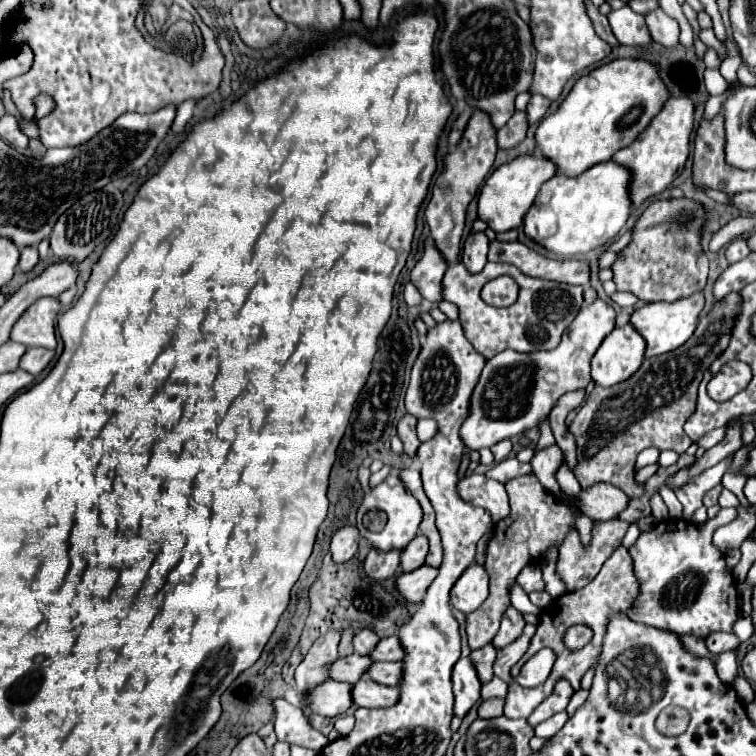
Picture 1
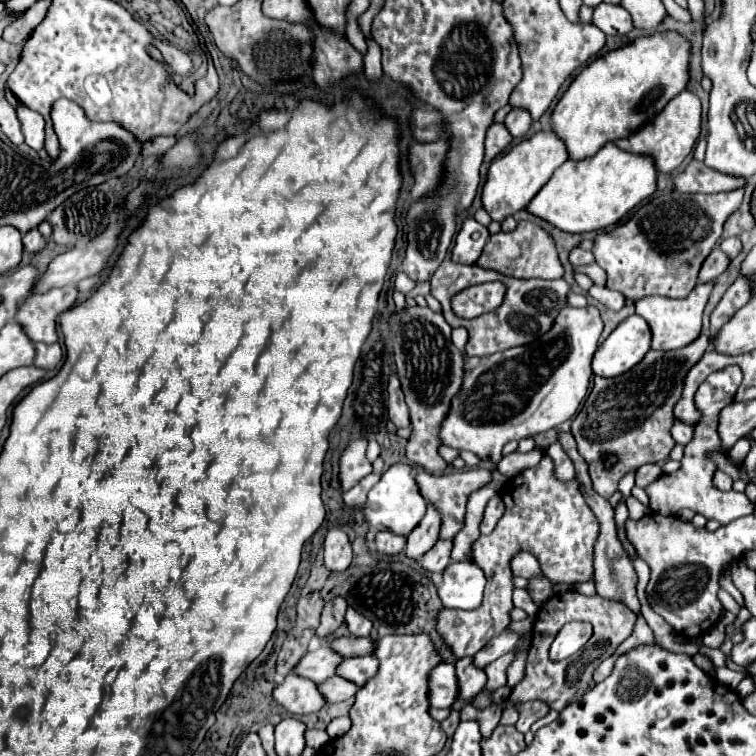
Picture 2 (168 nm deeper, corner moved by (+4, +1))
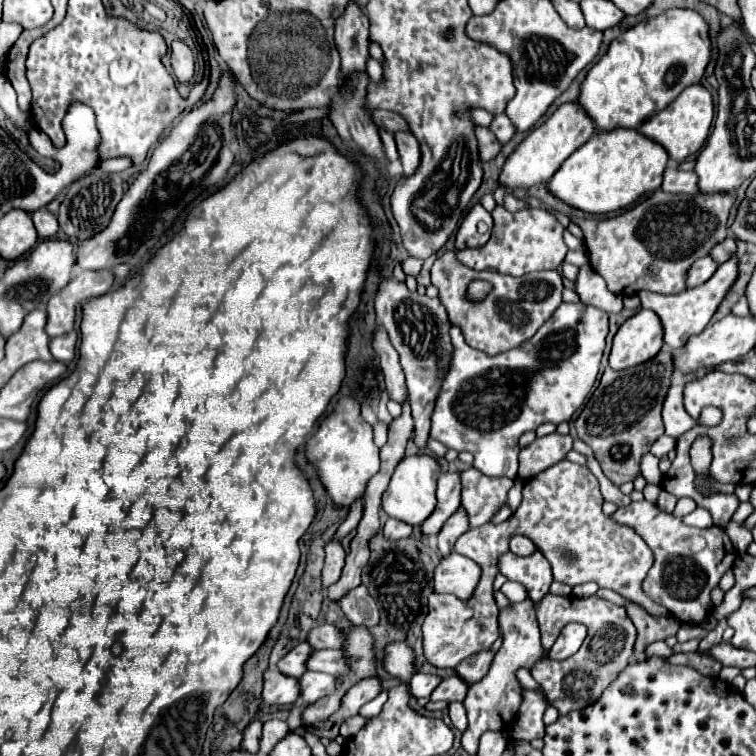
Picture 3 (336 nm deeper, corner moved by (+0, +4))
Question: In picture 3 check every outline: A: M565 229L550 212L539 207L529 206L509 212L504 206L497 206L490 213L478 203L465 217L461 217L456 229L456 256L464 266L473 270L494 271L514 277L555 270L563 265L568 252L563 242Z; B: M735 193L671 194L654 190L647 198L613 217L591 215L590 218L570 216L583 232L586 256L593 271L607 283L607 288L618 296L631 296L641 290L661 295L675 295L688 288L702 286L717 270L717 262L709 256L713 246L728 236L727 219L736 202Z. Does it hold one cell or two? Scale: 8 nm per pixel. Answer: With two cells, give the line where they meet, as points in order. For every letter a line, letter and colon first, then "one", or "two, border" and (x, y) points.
A: two, border (491, 213), (493, 224), (490, 236), (486, 242), (478, 247), (456, 250)
B: two, border (708, 255), (699, 257), (687, 269), (684, 276), (686, 288)

